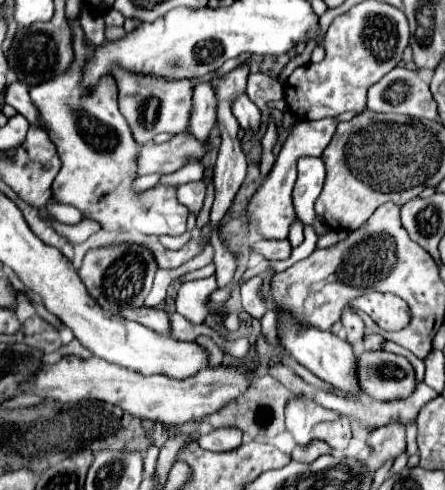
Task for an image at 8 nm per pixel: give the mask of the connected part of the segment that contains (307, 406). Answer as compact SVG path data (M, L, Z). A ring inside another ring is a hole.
M299 394L285 406L287 430L299 446L311 440L325 440L333 450L347 448L351 440L351 426L347 416L327 410L313 398Z

